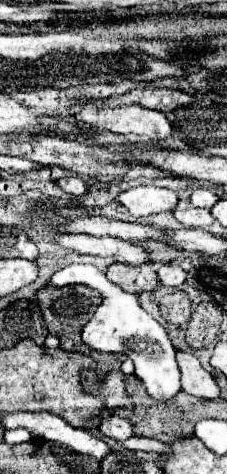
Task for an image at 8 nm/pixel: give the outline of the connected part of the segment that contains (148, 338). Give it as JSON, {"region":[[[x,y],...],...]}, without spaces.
{"region":[[[69,264],[53,274],[51,282],[55,286],[67,286],[67,284],[83,284],[93,290],[97,290],[103,296],[103,302],[97,306],[93,318],[85,326],[85,342],[93,350],[101,352],[123,352],[129,356],[129,350],[149,350],[149,346],[161,346],[165,342],[165,328],[147,314],[141,304],[137,302],[135,294],[125,292],[121,286],[115,286],[107,276],[93,264]]]}

